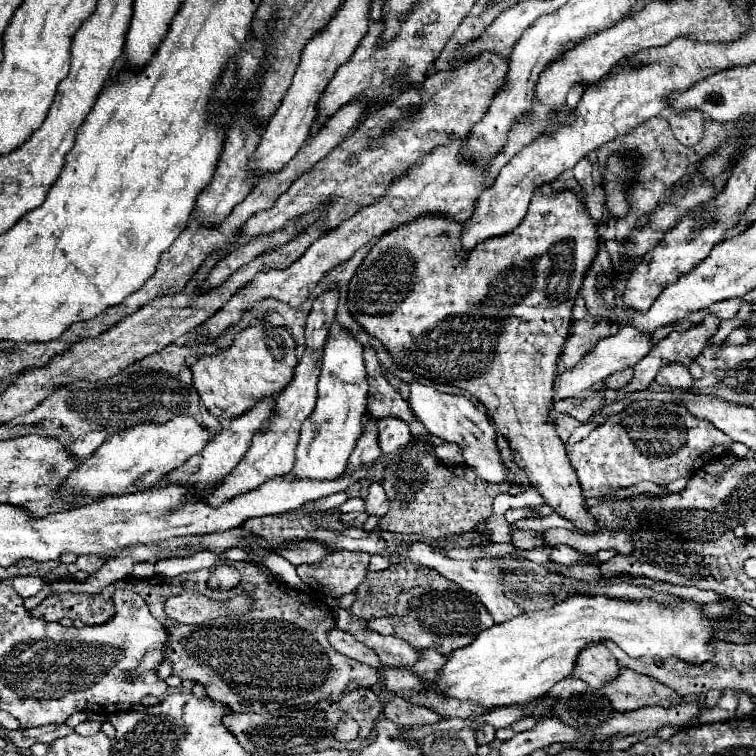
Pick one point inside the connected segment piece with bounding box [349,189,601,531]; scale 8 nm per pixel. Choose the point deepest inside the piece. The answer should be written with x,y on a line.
524,282

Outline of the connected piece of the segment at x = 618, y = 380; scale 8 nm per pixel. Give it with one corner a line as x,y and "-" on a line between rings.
627,367
625,371
607,377
597,389
599,389
599,391
615,391
615,389
623,389
623,387
627,387
627,383
629,383
631,379
633,379
633,367

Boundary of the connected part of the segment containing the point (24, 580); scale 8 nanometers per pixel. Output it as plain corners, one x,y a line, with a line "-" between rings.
27,575
27,577
15,577
13,587
25,599
25,597
31,597
31,595
39,593
39,589
43,587
43,583
45,583
45,579
37,577
37,575

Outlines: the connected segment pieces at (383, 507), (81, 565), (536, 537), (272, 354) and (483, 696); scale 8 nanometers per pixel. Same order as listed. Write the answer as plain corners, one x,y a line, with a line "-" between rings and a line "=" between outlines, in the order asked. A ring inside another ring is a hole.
371,483
369,495
365,499
365,511
369,515
385,515
389,511
389,499
381,483
=
77,557
77,561
75,561
77,569
85,571
87,575
97,573
103,567
103,563
105,563
105,559
101,559
101,557
=
513,529
513,541
511,541
517,549
537,549
541,545
545,545
543,535
537,531
521,531
521,529
=
247,327
237,333
231,347
217,355
201,355
189,367
193,373
193,387
197,389
205,407
223,419
233,419
251,409
261,397
275,397
293,377
297,365
295,341
287,327
=
569,595
547,611
529,611
511,621
481,631
467,647
455,649
437,679
421,693
435,691
447,699
471,701
483,707
529,703
549,693
549,689
571,675
571,665
579,649
589,643
609,639
629,657
679,657
689,663
711,659
709,641
715,641
713,619
735,613
733,601
697,605
693,601
675,607
659,607
651,601
615,601
607,597

